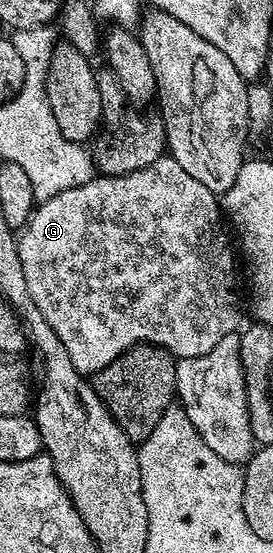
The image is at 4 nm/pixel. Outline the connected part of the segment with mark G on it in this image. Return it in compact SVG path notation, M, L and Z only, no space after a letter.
M168 156L155 160L155 164L147 164L145 168L139 168L126 174L94 176L87 184L76 186L75 188L67 188L67 192L59 192L59 196L51 196L46 202L40 203L34 209L32 216L29 217L28 222L25 223L20 231L17 243L19 260L23 260L23 277L27 280L27 289L31 291L31 300L35 300L35 308L39 308L39 312L43 312L47 324L51 324L51 328L55 328L55 336L59 336L59 340L63 340L63 348L67 348L67 356L71 356L71 364L75 364L75 368L79 373L86 376L98 374L100 370L107 368L107 364L111 364L111 360L115 360L120 354L130 350L131 347L142 344L162 346L164 350L169 351L178 360L203 356L207 352L211 352L211 348L215 348L215 344L219 344L219 340L223 340L223 336L238 333L239 327L237 325L241 322L241 302L237 299L237 262L233 259L233 250L229 247L229 242L225 239L224 232L221 231L221 222L223 223L223 210L219 205L218 195L211 193L205 185L199 184L199 180L195 180L195 176L189 175L175 159Z

